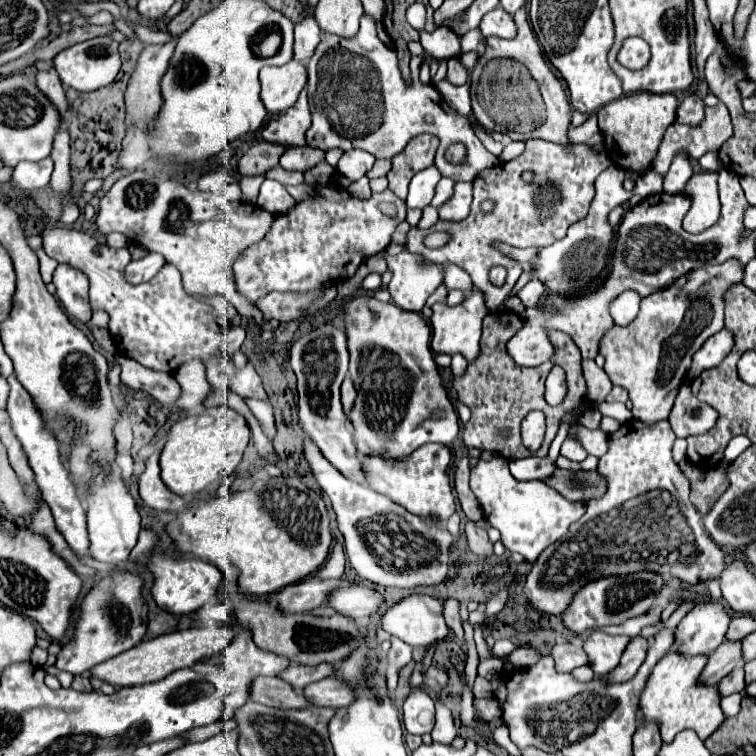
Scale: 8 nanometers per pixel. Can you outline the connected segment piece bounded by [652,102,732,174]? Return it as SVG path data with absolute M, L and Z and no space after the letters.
M718 102L716 106L710 106L706 108L706 120L698 126L698 128L690 128L690 126L684 126L684 124L670 124L670 128L666 130L664 134L664 140L658 148L658 156L654 160L654 170L660 172L660 174L666 174L670 164L672 164L672 158L680 152L684 152L690 160L698 160L702 154L706 154L708 150L719 151L722 144L732 136L732 124L730 124L730 114L726 110L726 106L722 102Z

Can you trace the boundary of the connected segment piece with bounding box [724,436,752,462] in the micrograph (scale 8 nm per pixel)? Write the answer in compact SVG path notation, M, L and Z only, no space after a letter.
M736 436L736 438L730 440L730 444L728 444L728 448L726 448L726 452L724 452L724 460L726 460L726 462L734 462L750 444L752 444L752 442L750 442L746 436Z

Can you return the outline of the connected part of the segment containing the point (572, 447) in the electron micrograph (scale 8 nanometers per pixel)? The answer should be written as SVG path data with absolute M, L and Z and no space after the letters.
M572 436L564 440L560 454L566 456L566 458L570 458L570 460L576 460L576 462L580 462L580 460L584 460L588 456L588 452L582 448L582 444L576 442L576 438L572 438Z

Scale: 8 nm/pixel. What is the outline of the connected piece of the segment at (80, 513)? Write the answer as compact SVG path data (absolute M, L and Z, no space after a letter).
M8 376L8 384L10 384L10 394L8 394L8 402L6 402L6 410L10 414L12 420L12 432L16 434L16 438L22 444L22 450L28 458L28 464L34 472L34 482L36 486L42 490L44 500L48 502L54 520L56 520L56 528L64 534L68 546L76 552L76 554L88 554L88 532L86 532L86 512L82 506L82 500L76 494L76 486L70 480L70 472L64 468L62 460L60 460L60 448L58 442L50 436L50 432L46 432L42 428L42 416L38 416L38 410L34 410L34 404L30 400L30 394L22 388L22 384L18 384L16 376Z

